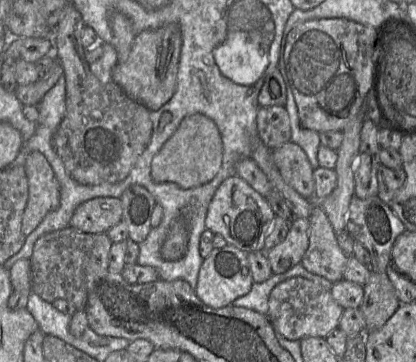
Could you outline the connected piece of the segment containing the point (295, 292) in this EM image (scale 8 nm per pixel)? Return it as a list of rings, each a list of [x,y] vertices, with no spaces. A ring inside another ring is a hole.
[[[293,277],[278,284],[269,297],[267,317],[276,332],[288,340],[301,341],[308,337],[325,338],[338,328],[344,309],[332,298],[331,291],[305,279]]]

